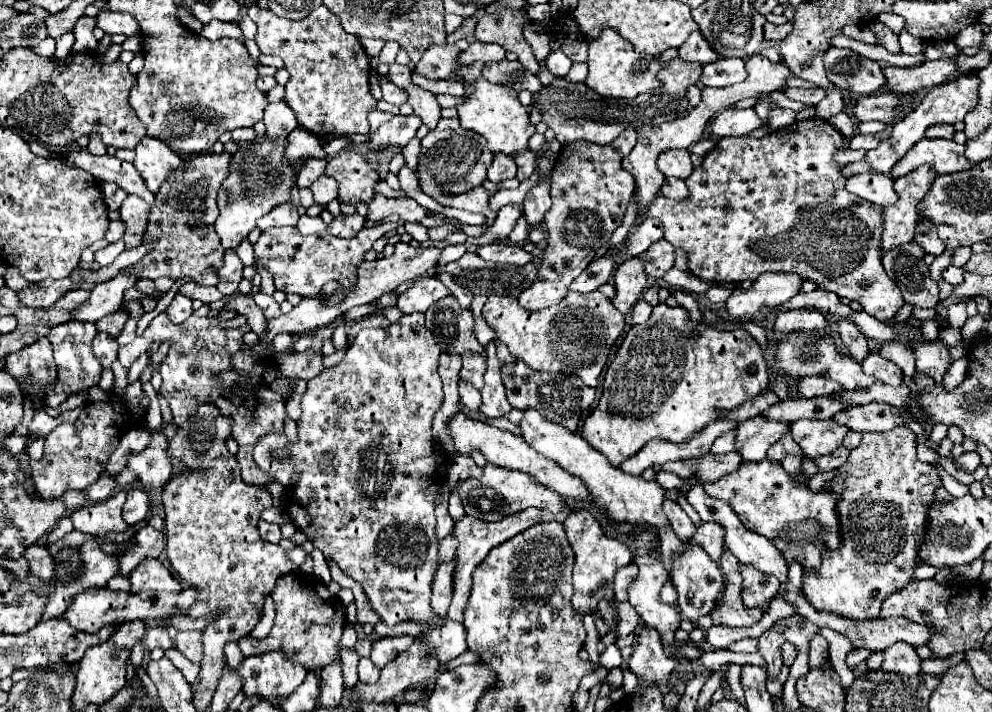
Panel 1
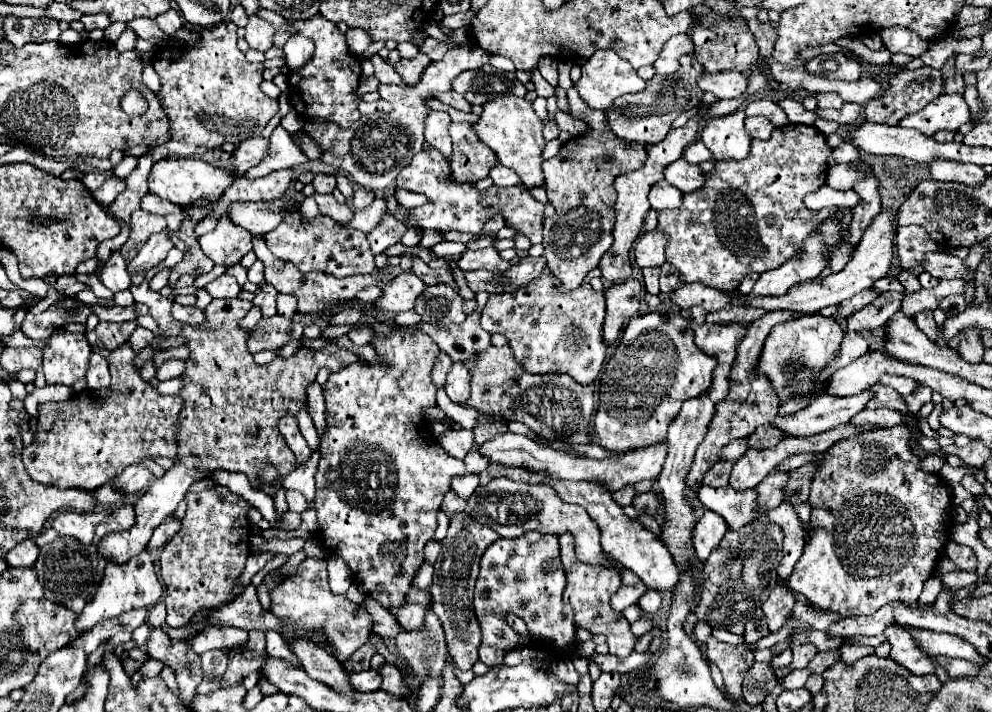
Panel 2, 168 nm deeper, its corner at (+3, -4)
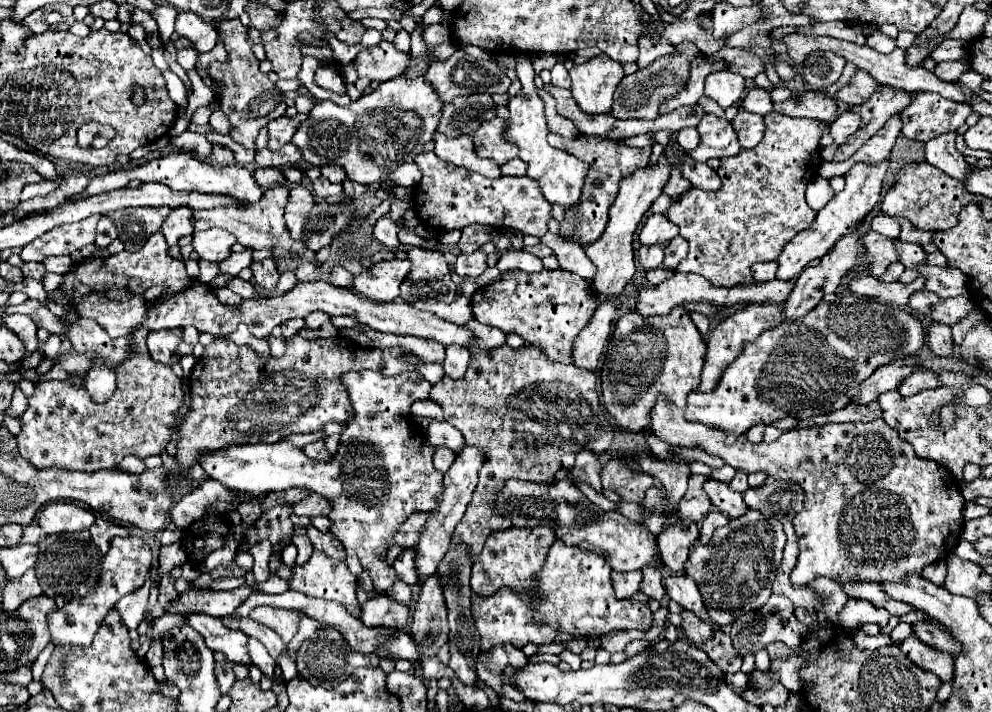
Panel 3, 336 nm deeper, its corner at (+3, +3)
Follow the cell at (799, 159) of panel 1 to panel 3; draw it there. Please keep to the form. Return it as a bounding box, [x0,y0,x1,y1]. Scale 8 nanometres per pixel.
[666,112,828,288]

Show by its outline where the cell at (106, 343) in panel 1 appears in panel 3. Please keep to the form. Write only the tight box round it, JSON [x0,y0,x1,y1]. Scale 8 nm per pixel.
[86,360,116,402]

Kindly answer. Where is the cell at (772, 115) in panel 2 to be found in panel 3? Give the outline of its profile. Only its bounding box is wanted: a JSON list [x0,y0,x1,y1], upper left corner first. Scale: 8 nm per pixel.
[742,88,772,114]

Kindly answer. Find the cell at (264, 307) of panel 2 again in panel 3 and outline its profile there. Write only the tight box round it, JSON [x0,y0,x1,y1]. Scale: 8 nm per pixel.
[250,260,278,294]

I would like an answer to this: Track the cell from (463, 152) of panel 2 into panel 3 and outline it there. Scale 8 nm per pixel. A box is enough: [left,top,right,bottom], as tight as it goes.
[472,118,518,164]

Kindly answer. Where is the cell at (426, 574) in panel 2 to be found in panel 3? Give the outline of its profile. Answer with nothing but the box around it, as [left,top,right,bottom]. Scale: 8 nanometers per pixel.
[384,580,412,604]

